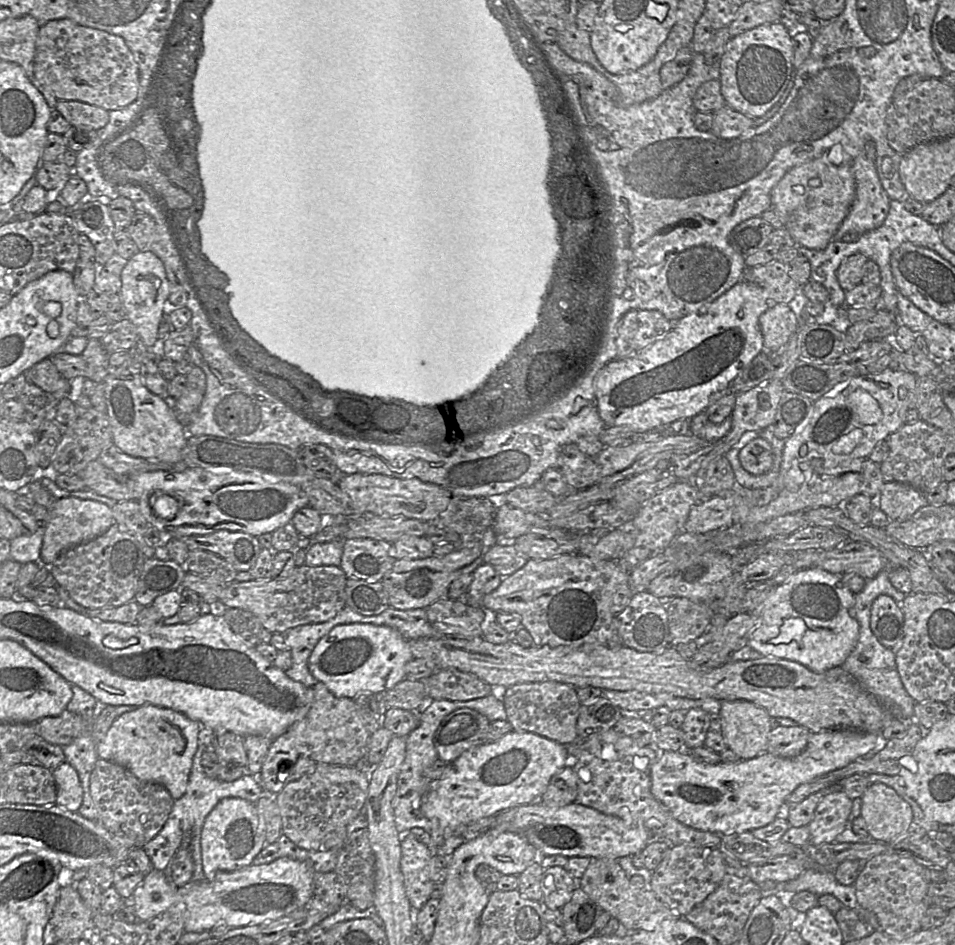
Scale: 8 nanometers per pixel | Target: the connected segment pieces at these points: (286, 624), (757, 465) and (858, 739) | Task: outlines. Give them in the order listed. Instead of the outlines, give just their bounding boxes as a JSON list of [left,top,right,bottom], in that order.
[[219,566,346,633],[738,436,773,475],[651,729,887,835]]

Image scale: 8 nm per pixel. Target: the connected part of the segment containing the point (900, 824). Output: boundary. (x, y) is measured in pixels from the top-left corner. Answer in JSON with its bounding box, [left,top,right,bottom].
[861,783,913,842]

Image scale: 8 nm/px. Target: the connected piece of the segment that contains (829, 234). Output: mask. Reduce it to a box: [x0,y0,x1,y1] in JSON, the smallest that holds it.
[771,158,855,250]

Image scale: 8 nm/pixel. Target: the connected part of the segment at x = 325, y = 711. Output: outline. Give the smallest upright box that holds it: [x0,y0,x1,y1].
[259,682,371,795]

